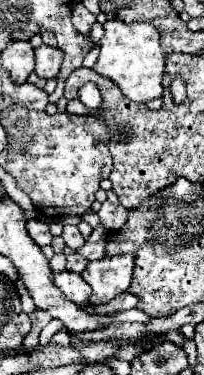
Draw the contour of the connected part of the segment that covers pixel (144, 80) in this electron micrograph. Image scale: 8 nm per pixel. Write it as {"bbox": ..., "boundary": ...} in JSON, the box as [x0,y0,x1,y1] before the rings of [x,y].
{"bbox":[95,20,165,102],"boundary":[[[107,20],[103,24],[105,34],[99,40],[101,54],[95,62],[95,72],[113,80],[121,92],[133,102],[149,102],[163,96],[161,80],[165,76],[165,52],[161,50],[159,32],[147,22],[125,24],[121,20]]]}

